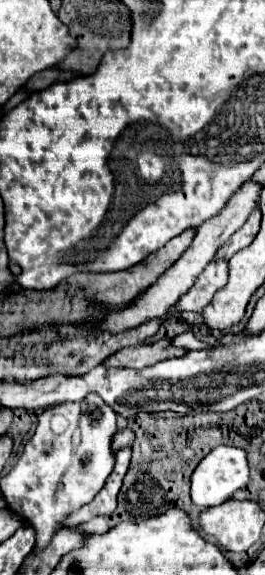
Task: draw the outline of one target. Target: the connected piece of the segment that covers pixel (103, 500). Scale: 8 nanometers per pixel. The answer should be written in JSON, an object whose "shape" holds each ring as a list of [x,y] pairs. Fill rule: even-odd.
{"shape":[[[125,447],[121,453],[117,453],[117,465],[113,469],[113,473],[109,475],[103,491],[97,493],[97,497],[93,499],[93,503],[81,507],[79,511],[71,513],[67,519],[68,525],[74,525],[73,520],[79,521],[79,529],[83,530],[87,521],[91,521],[97,515],[111,515],[117,507],[117,493],[121,489],[121,481],[129,469],[131,463],[131,447]],[[74,517],[74,518],[73,518]]]}

